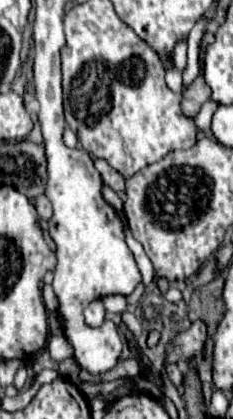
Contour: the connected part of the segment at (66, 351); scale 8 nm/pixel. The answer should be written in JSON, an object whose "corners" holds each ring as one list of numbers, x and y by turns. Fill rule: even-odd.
{"corners":[[65,333,49,337,47,349,49,349,49,353,51,353,51,359,57,361,57,363,61,363,63,359,73,357,73,349,71,349,71,343,67,341,67,335,65,335]]}

